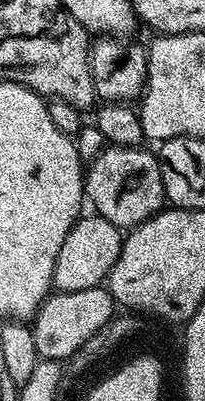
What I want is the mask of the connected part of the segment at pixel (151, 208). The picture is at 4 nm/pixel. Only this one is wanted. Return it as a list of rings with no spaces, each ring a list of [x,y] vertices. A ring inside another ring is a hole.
[[[105,145],[89,162],[83,175],[83,192],[90,209],[109,224],[130,232],[164,209],[167,202],[158,157],[143,146]]]

